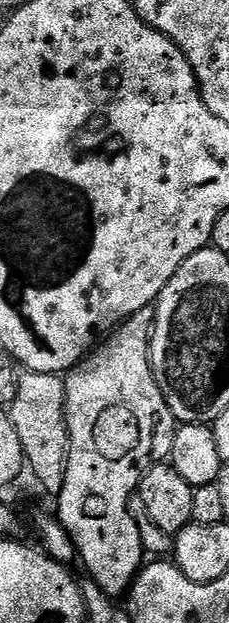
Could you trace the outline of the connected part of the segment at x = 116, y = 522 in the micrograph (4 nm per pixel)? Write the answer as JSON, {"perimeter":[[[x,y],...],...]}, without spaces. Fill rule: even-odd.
{"perimeter":[[[145,307],[140,313],[136,313],[131,319],[126,320],[121,327],[117,328],[99,346],[97,349],[90,352],[89,356],[82,360],[73,371],[65,376],[64,382],[66,385],[66,428],[70,434],[70,452],[66,454],[66,472],[64,473],[64,485],[62,492],[56,497],[58,503],[58,512],[56,518],[62,524],[63,529],[68,533],[68,537],[74,542],[74,550],[77,558],[82,559],[82,563],[86,566],[89,582],[94,583],[104,592],[105,595],[111,597],[125,596],[129,592],[130,587],[134,583],[134,578],[144,566],[144,558],[147,554],[146,546],[142,543],[140,537],[140,529],[136,525],[136,521],[130,512],[130,500],[135,498],[138,486],[142,484],[142,478],[148,473],[148,469],[154,466],[155,463],[160,463],[169,460],[170,450],[172,449],[172,441],[176,430],[176,420],[168,409],[164,393],[160,389],[160,385],[154,376],[154,370],[150,364],[150,337],[154,326],[154,307]]]}

